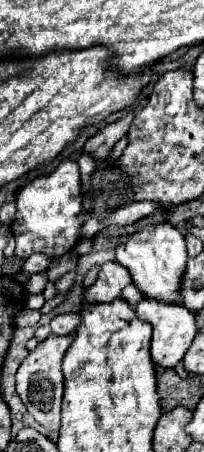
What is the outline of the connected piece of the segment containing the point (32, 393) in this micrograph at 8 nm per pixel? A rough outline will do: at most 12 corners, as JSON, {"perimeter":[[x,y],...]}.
{"perimeter":[[50,334],[24,358],[16,392],[48,430],[60,430],[60,362],[70,336]]}

